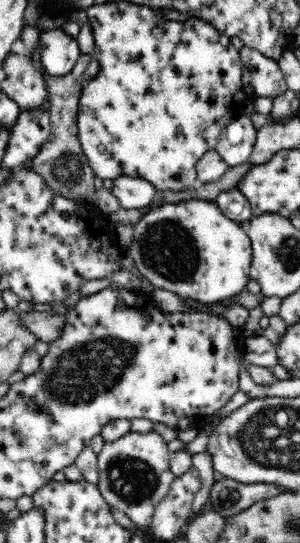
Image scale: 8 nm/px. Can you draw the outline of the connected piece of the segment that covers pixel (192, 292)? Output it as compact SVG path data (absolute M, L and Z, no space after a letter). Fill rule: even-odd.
M190 198L163 203L145 213L134 229L131 255L140 274L147 277L155 288L209 304L245 290L250 279L252 244L244 223L227 218L214 202Z

